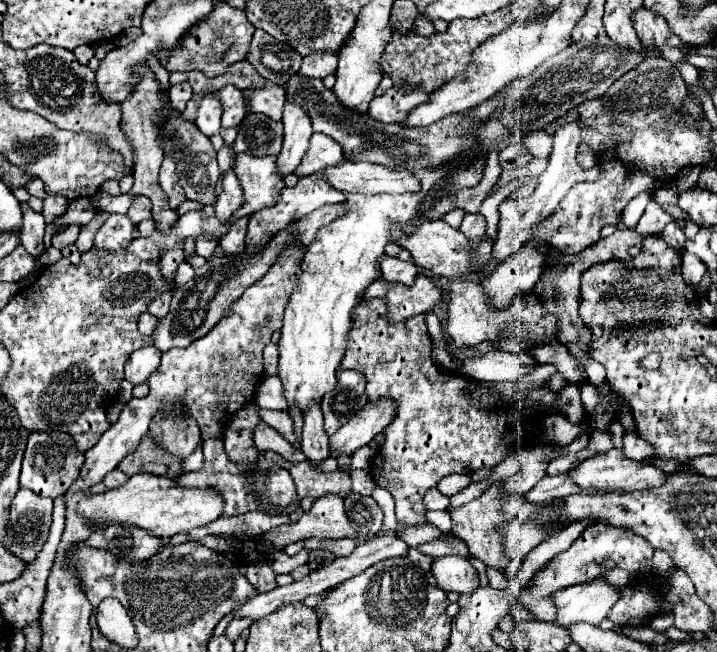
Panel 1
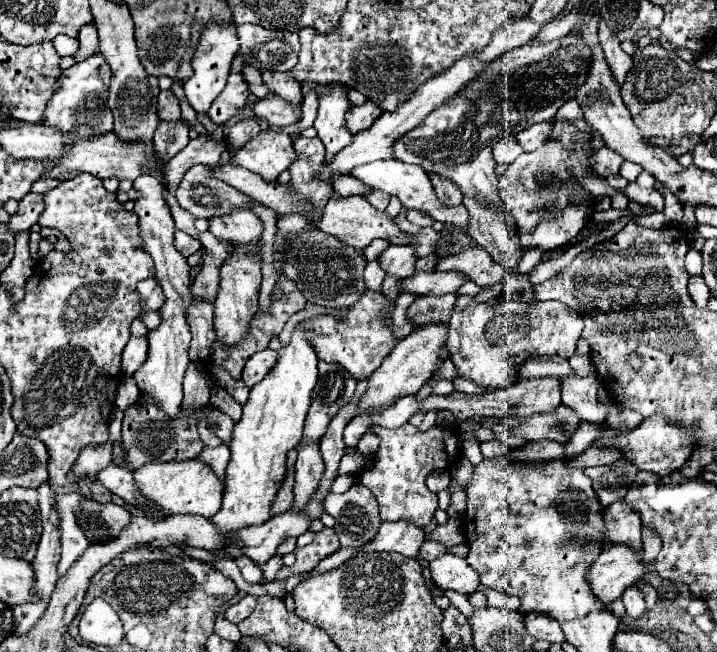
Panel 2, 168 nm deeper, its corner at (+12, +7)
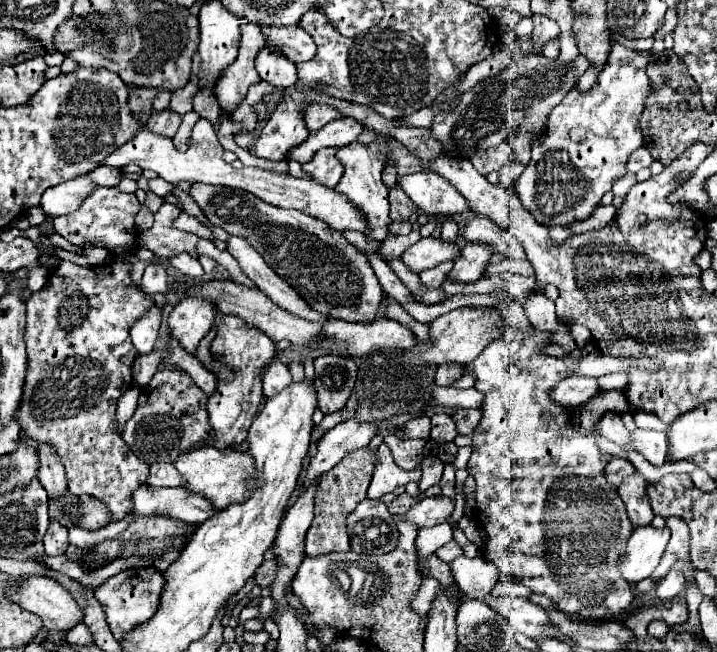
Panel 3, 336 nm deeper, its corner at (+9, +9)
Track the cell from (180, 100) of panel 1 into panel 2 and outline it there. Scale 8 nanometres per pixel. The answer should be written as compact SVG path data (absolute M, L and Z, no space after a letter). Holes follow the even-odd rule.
M160 91L158 95L158 119L180 121L180 103L172 91Z

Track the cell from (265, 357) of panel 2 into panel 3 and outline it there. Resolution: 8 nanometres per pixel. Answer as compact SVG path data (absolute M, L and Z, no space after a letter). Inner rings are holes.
M273 359L267 365L265 375L263 375L263 393L265 393L265 397L271 397L271 395L279 393L283 387L287 387L289 379L291 379L291 373L289 373L287 365Z

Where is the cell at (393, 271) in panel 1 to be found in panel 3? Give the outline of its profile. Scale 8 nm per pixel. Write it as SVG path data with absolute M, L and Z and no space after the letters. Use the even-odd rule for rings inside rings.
M423 237L401 255L401 261L413 273L421 273L443 261L455 261L455 257L459 257L457 245L443 243L441 239L433 239L433 237Z

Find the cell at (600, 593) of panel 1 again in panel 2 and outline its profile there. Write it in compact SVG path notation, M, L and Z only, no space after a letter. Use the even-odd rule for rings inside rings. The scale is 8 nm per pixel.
M606 547L588 573L594 595L602 603L612 603L622 597L630 585L638 583L648 573L642 557L644 551L636 555L632 547Z

